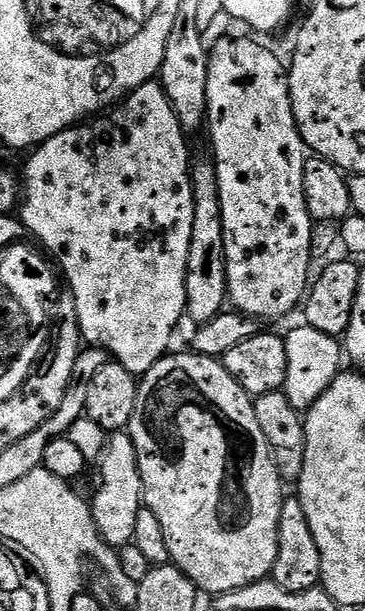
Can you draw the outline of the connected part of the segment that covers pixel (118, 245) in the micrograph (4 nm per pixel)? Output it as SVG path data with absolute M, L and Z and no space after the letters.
M153 81L144 83L139 89L131 92L123 102L113 106L103 117L85 122L83 125L68 127L62 133L47 139L45 143L39 144L29 154L33 155L29 157L28 164L24 167L24 175L22 171L22 212L24 211L22 222L27 230L33 231L38 236L46 250L54 253L54 257L62 265L74 289L81 340L88 347L98 347L102 351L107 351L115 362L130 369L130 373L137 377L145 375L159 359L169 354L171 347L168 346L176 335L176 326L179 325L180 318L182 320L185 318L188 310L186 273L190 261L190 239L194 229L194 193L188 143L184 138L186 138L184 126L178 121L166 92L159 82Z

